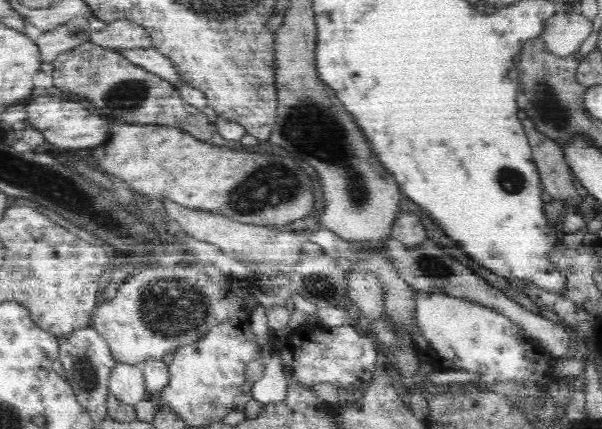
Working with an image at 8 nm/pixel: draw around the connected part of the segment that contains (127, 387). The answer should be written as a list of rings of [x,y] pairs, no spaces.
[[[116,362],[111,372],[109,391],[131,407],[150,398],[146,393],[143,366],[144,362]]]

